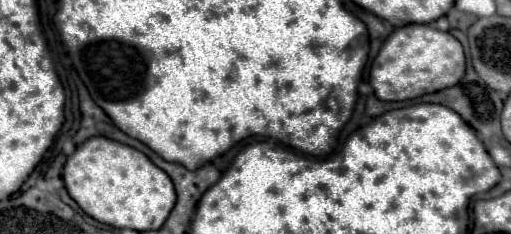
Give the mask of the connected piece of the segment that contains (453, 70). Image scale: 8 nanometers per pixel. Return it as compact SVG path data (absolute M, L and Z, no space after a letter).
M405 25L395 29L383 43L371 65L371 87L381 101L409 101L427 93L453 87L467 69L463 45L445 31L431 25Z

